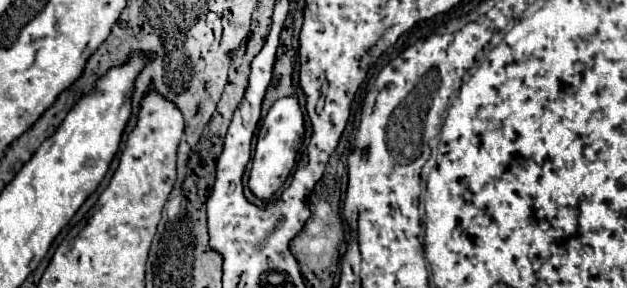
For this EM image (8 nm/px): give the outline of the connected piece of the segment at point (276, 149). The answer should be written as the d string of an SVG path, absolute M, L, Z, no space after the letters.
M291 95L291 97L283 97L283 99L275 101L259 127L257 147L255 147L255 155L251 159L249 189L253 191L253 195L257 199L269 199L281 189L281 185L285 183L285 179L289 177L289 173L295 165L295 155L303 143L303 133L305 133L303 113L299 109L297 99Z

